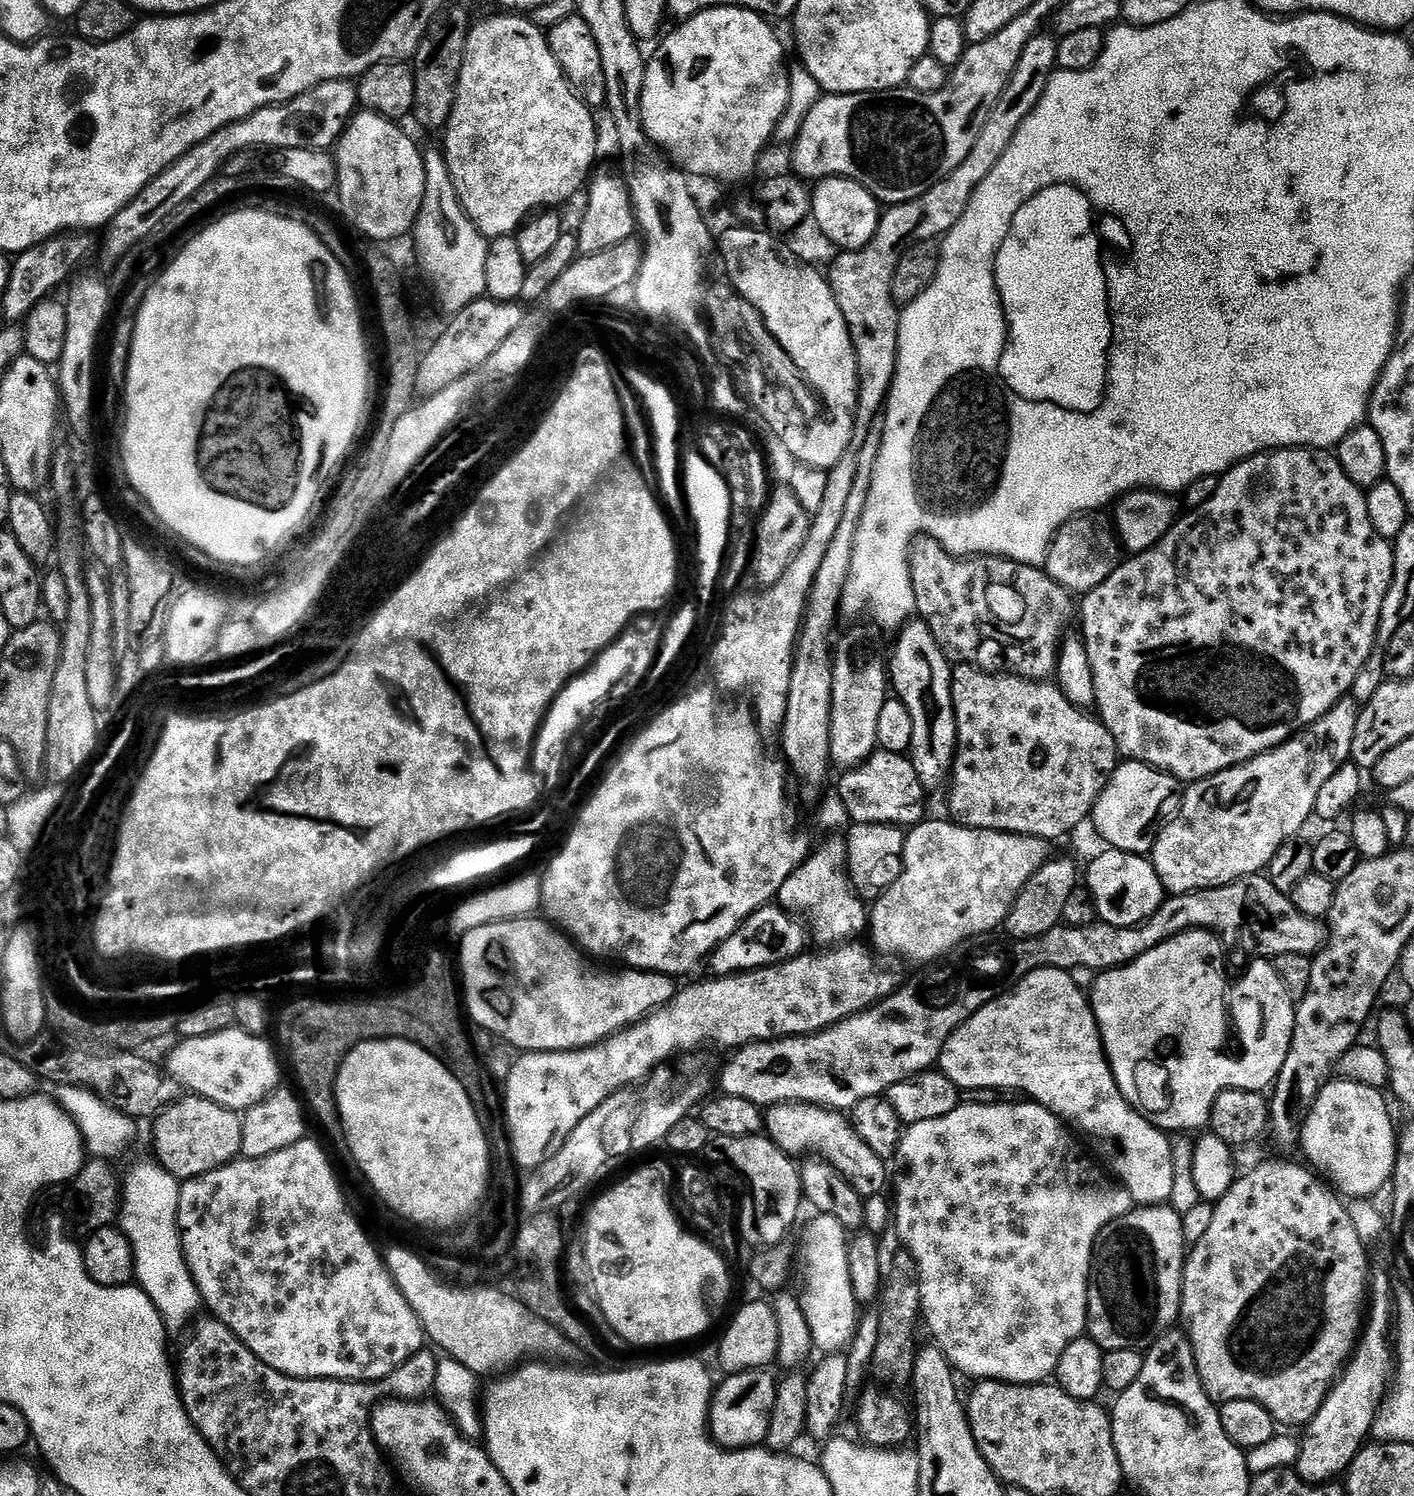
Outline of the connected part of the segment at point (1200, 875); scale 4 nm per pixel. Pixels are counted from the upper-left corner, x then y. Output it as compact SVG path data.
M1345 698L1336 703L1326 715L1317 720L1316 723L1305 728L1303 732L1295 735L1292 739L1287 740L1285 744L1281 744L1278 748L1271 748L1268 752L1248 760L1245 764L1239 764L1233 768L1222 770L1218 774L1208 776L1205 780L1198 780L1189 783L1183 789L1180 808L1176 811L1175 816L1160 829L1156 844L1152 847L1150 859L1154 870L1158 874L1158 878L1162 882L1165 893L1181 896L1187 892L1197 892L1203 888L1221 888L1223 884L1232 884L1235 880L1242 879L1243 876L1255 876L1263 873L1269 862L1274 858L1274 854L1287 842L1297 835L1296 832L1309 819L1313 819L1316 803L1318 802L1318 790L1322 790L1322 786L1330 778L1330 774L1334 774L1334 770L1341 764L1349 763L1352 754L1352 743L1354 742L1354 730L1356 729L1356 717L1358 715L1358 705L1355 700Z

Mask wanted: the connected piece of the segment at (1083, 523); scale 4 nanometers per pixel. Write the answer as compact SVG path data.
M1081 514L1067 520L1048 547L1048 559L1042 565L1051 580L1073 594L1093 592L1122 562L1122 545L1115 531L1109 525L1107 528L1098 517L1096 514Z

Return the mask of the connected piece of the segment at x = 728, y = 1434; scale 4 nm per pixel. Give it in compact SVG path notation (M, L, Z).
M751 1368L749 1372L738 1372L725 1375L724 1381L719 1381L718 1387L712 1393L712 1402L708 1405L710 1431L712 1439L722 1448L735 1450L737 1448L754 1448L763 1445L768 1439L768 1427L774 1410L777 1390L777 1377L771 1376L771 1371L763 1368Z

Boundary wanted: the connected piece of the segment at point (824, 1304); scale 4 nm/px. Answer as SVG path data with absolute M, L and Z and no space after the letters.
M819 1214L813 1215L813 1220L809 1222L804 1228L804 1237L800 1240L800 1252L798 1248L798 1272L804 1275L804 1285L798 1291L798 1299L802 1314L805 1315L805 1320L809 1324L810 1334L812 1335L812 1343L821 1353L839 1353L841 1350L847 1349L848 1345L852 1343L852 1336L855 1334L858 1327L858 1303L854 1296L854 1287L850 1280L850 1262L848 1261L848 1246L850 1241L849 1229L842 1226L842 1222L833 1216L821 1216Z

